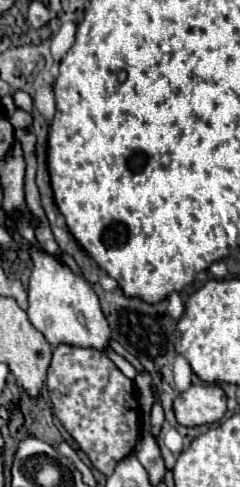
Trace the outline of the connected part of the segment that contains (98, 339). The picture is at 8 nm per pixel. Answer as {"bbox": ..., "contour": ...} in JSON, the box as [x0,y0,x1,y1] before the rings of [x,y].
{"bbox":[27,248,109,348],"contour":[[[37,248],[31,250],[33,272],[29,276],[29,308],[27,316],[31,324],[47,338],[51,346],[73,344],[81,348],[103,348],[109,344],[109,324],[99,308],[99,298],[91,290],[85,278],[79,278],[71,268],[59,262],[51,254],[43,254]]]}

